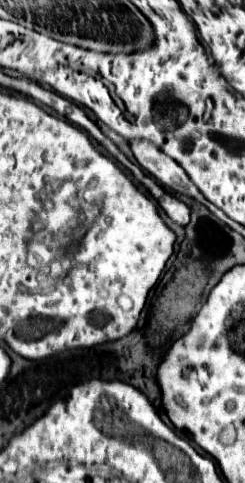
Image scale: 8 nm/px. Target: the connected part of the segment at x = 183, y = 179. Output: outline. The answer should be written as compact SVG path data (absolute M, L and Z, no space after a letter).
M130 141L132 153L142 169L146 169L160 185L168 187L174 193L188 195L196 199L198 187L190 181L186 171L168 155L164 155L156 145L150 141Z

